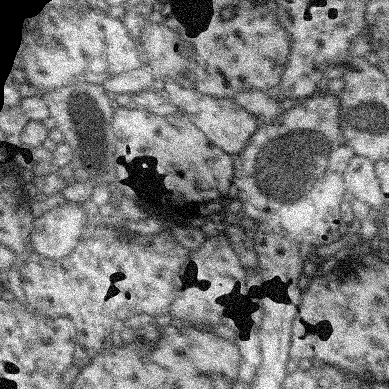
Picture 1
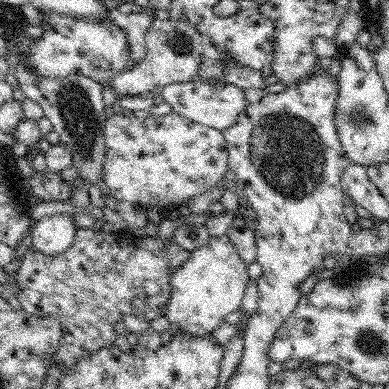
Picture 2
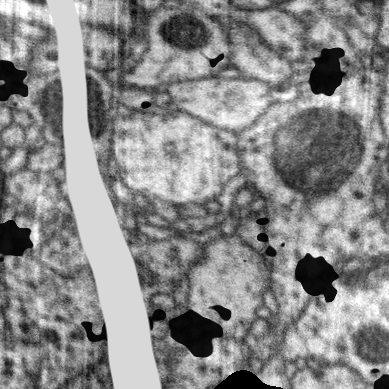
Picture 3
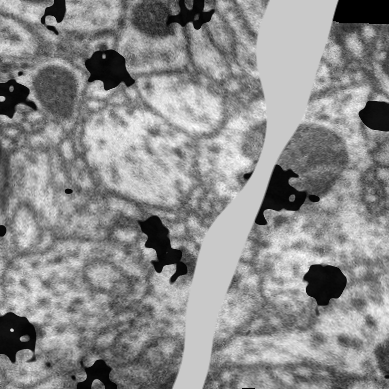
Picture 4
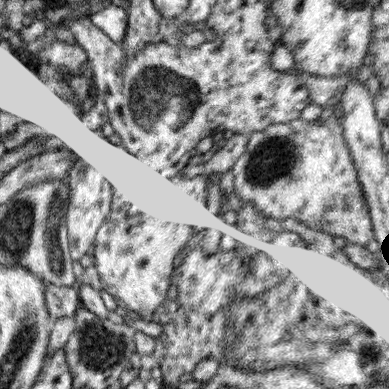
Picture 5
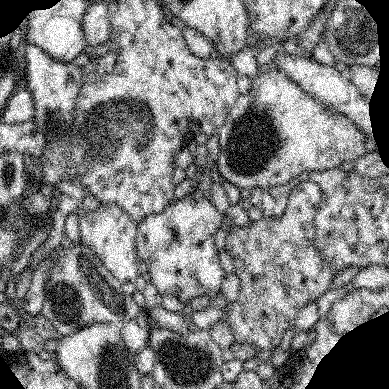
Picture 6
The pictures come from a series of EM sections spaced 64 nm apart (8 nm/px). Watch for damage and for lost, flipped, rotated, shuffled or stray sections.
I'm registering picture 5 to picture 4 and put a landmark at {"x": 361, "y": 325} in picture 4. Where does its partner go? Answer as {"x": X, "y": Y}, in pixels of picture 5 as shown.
{"x": 324, "y": 32}

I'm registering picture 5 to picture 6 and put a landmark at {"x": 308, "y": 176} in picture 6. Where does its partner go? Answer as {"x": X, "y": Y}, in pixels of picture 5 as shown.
{"x": 303, "y": 232}

